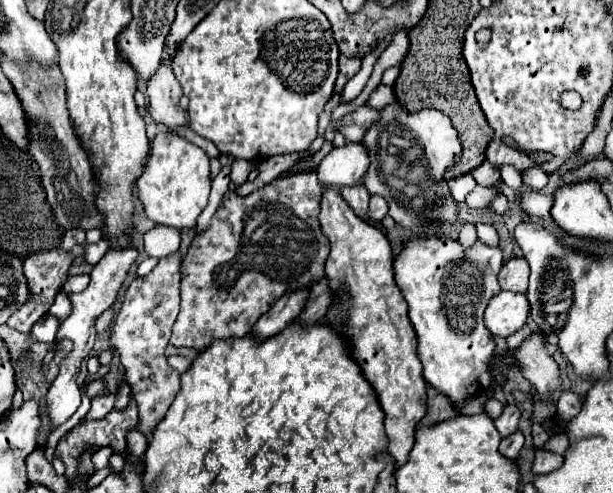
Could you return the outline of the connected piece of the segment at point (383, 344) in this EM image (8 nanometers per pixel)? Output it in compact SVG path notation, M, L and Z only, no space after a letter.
M349 141L343 147L333 147L317 165L317 177L323 185L319 221L331 245L325 275L329 287L335 291L335 301L325 321L351 339L353 359L361 365L365 379L375 387L385 411L389 453L399 467L407 461L415 443L417 423L425 415L427 383L423 379L423 365L417 357L415 329L407 317L407 301L395 283L391 245L385 233L377 229L377 225L361 221L341 195L343 187L363 185L369 163L369 149L363 143Z

